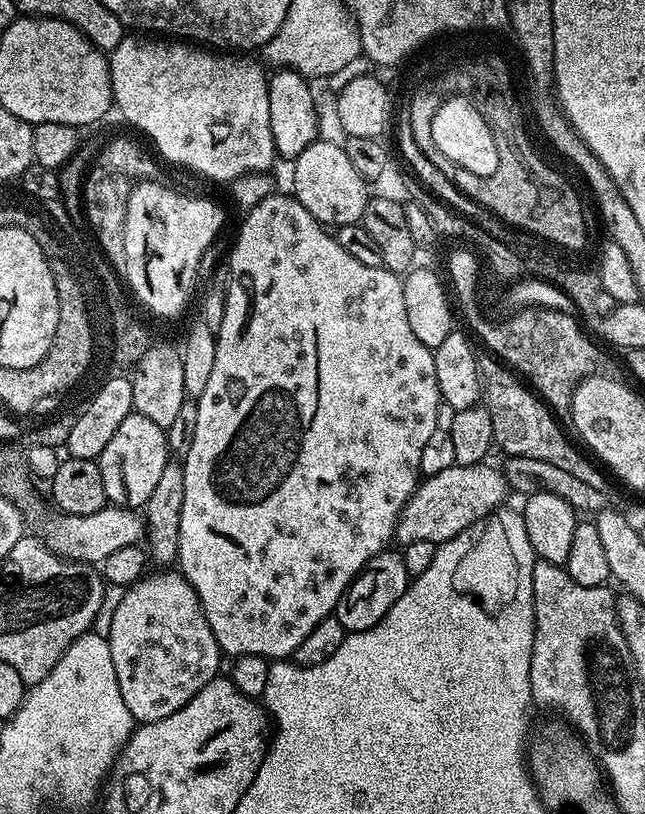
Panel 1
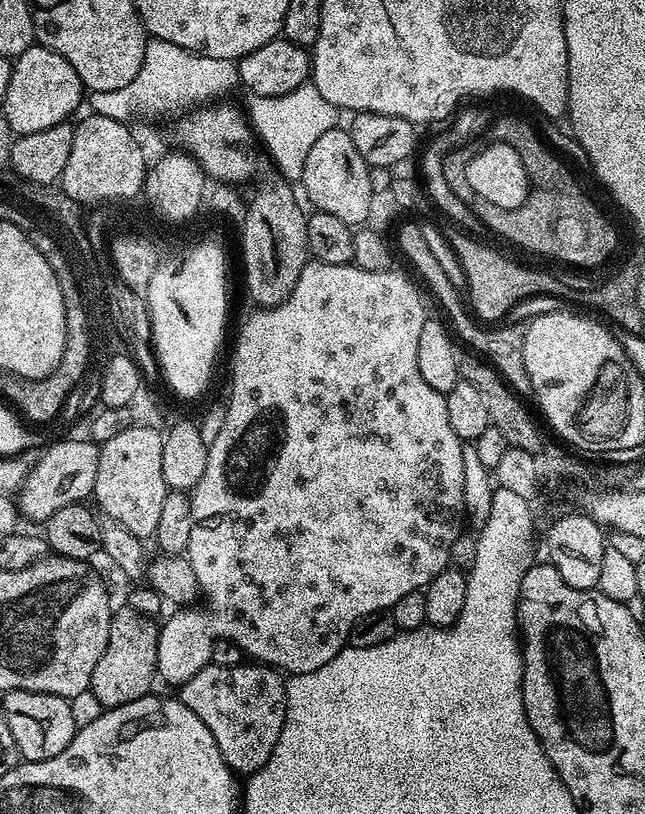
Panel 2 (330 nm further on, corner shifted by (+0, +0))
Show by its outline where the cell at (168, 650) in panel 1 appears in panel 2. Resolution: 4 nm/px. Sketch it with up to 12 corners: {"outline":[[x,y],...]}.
{"outline":[[211,664],[179,687],[240,776],[269,760],[286,682]]}

